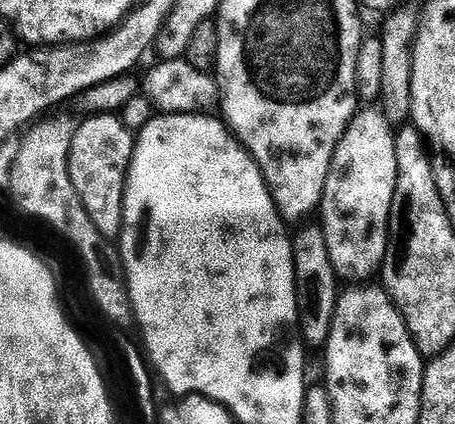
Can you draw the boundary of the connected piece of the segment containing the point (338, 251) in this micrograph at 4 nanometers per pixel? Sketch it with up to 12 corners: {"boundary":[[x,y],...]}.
{"boundary":[[355,115],[320,226],[334,271],[366,282],[386,256],[396,140]]}

